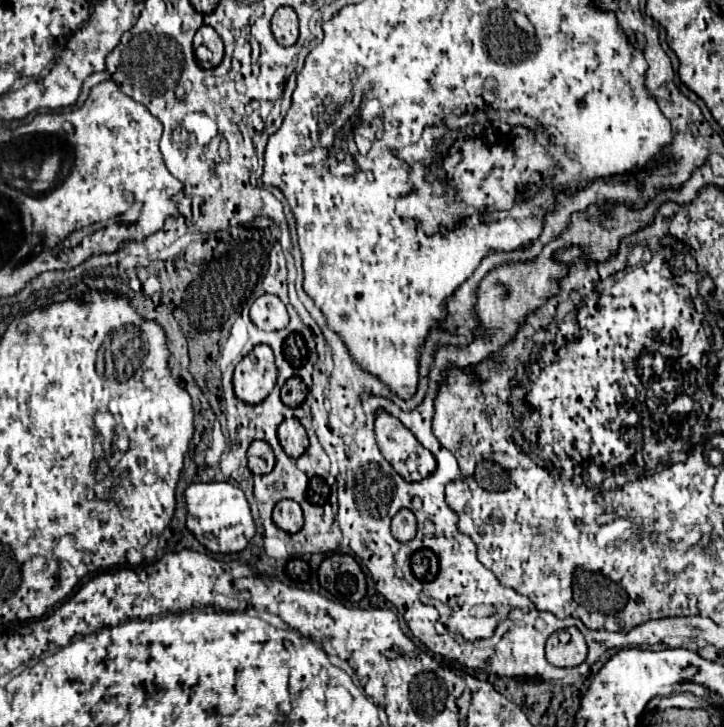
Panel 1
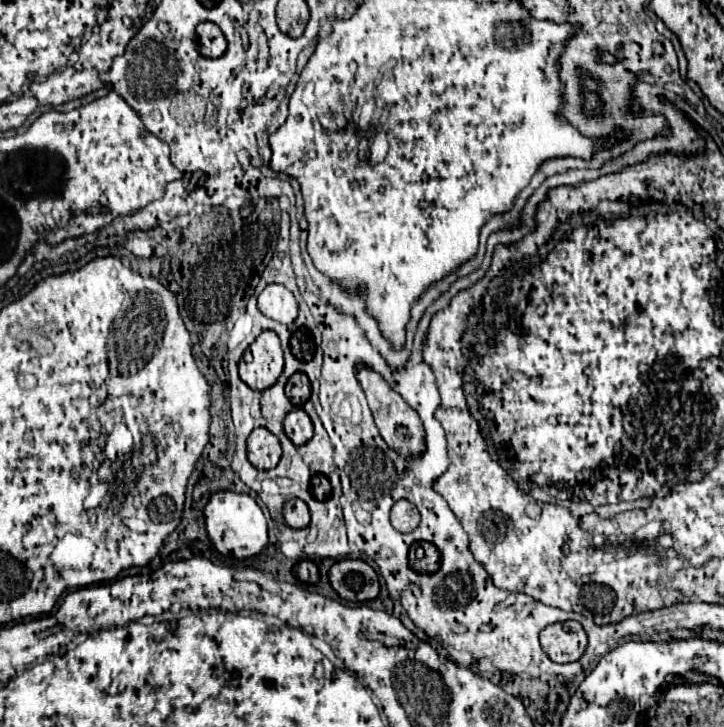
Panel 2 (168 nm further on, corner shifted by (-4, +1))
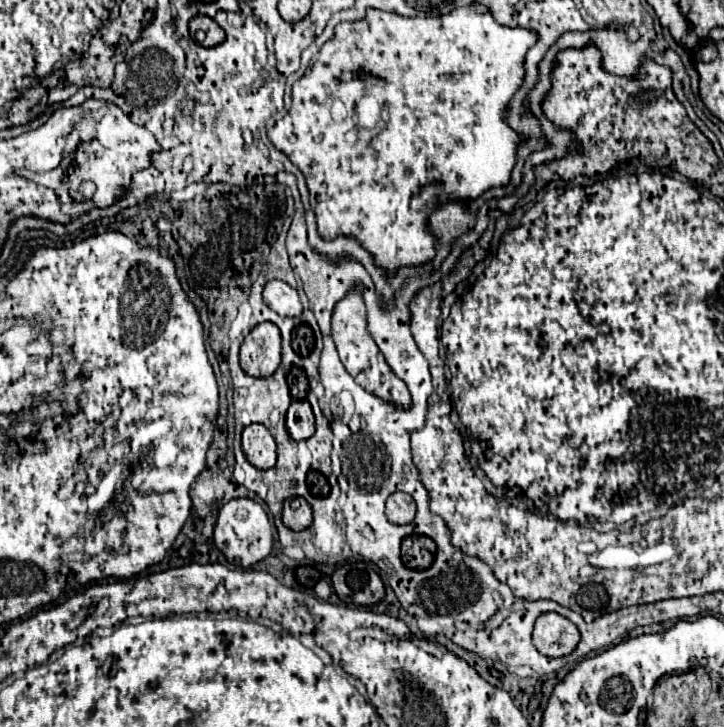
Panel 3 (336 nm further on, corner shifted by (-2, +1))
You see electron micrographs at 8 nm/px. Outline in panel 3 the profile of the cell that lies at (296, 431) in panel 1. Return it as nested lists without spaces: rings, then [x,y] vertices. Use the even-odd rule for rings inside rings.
[[[306,400],[294,402],[290,406],[290,412],[286,416],[286,428],[294,440],[306,440],[314,434],[314,414]]]

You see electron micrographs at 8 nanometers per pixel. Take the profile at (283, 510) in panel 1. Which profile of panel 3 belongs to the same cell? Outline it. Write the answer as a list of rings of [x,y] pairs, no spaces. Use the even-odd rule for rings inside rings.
[[[290,498],[284,504],[282,522],[290,530],[306,530],[312,524],[312,510],[304,498]]]

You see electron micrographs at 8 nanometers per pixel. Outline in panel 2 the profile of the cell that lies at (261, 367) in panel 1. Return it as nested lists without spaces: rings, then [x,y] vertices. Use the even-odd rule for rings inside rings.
[[[270,330],[262,332],[238,362],[240,378],[252,390],[266,390],[274,386],[282,368],[284,368],[284,358],[280,340]]]

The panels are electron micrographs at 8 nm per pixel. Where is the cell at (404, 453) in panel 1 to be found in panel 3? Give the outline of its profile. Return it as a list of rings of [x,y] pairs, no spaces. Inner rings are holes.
[[[358,282],[334,306],[332,338],[338,348],[340,360],[342,360],[344,368],[350,372],[350,376],[354,376],[354,380],[358,380],[358,384],[362,384],[368,392],[374,392],[376,396],[382,396],[384,400],[394,400],[394,404],[402,404],[404,408],[408,408],[410,406],[410,392],[408,392],[406,384],[392,372],[392,368],[388,366],[386,358],[382,356],[382,352],[378,350],[376,342],[372,340],[372,336],[366,328],[368,322],[366,322],[366,304],[364,304],[362,292],[364,292],[364,286]]]

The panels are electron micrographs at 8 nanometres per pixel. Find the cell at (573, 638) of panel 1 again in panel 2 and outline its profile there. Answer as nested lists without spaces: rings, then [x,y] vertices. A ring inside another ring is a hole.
[[[560,622],[550,624],[540,632],[540,644],[552,662],[576,662],[588,644],[588,636],[580,622]]]

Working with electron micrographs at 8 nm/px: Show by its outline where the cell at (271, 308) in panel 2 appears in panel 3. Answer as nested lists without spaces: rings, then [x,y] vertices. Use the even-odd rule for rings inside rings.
[[[270,280],[264,286],[264,302],[268,304],[270,310],[274,310],[280,316],[300,316],[302,314],[298,292],[282,280]]]

